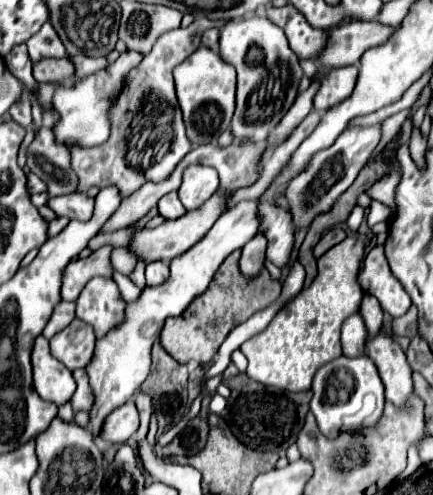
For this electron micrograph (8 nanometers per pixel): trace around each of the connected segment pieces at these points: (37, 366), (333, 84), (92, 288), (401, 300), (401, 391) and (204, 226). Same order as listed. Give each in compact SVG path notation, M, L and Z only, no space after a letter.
M44 335L36 337L32 349L32 369L34 369L34 387L38 395L46 401L62 405L70 401L76 391L72 373L50 355L48 339Z
M356 65L330 69L328 73L316 73L314 81L320 83L320 89L316 91L316 97L314 97L314 109L326 111L342 103L346 97L350 97L356 85L356 77L358 77Z
M94 277L76 299L76 317L94 327L96 339L104 337L112 327L124 321L126 301L118 285L108 277Z
M376 245L374 249L370 249L370 253L364 257L364 263L358 271L358 283L362 291L368 295L374 295L380 307L392 317L404 315L412 305L404 287L390 273L382 245Z
M378 333L366 345L366 355L378 367L378 373L386 387L386 399L398 409L408 409L408 399L414 395L412 369L400 345L390 335Z
M220 191L220 193L212 195L200 209L188 211L184 217L178 217L174 221L164 221L160 227L154 227L154 229L144 227L144 229L136 231L132 235L132 239L130 239L130 251L138 259L142 259L146 263L150 263L150 261L166 261L166 263L170 263L174 257L188 251L192 245L196 245L196 241L200 241L208 233L208 229L214 225L214 221L224 213L226 199L228 199L228 195L224 191Z

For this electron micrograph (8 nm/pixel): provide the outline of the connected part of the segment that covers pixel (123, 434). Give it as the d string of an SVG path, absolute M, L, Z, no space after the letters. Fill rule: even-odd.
M126 401L122 407L114 409L106 419L100 429L100 437L110 443L126 443L138 429L138 409L134 401Z

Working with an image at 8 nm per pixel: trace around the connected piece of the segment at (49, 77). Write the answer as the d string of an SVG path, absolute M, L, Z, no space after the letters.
M68 57L48 59L48 61L34 63L32 73L34 73L34 79L38 83L58 83L60 79L66 79L66 77L74 75L74 65L70 63Z

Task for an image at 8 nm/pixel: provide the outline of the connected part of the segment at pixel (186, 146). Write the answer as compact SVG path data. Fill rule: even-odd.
M202 15L202 17L196 17L188 27L178 27L158 37L156 45L144 57L144 61L126 75L120 97L114 101L112 109L108 111L110 115L108 141L94 147L68 143L72 171L78 177L76 193L88 191L94 185L98 189L114 185L124 199L128 197L128 193L134 193L140 185L144 185L144 181L152 181L152 183L166 181L172 175L172 169L176 169L176 165L192 149L192 143L188 141L186 131L182 127L182 115L178 111L178 101L174 95L172 69L200 47L200 35L206 29L222 27L224 23L226 21L210 21L208 17ZM150 91L160 101L156 101L156 97L148 97ZM172 111L174 111L174 117L172 117Z

